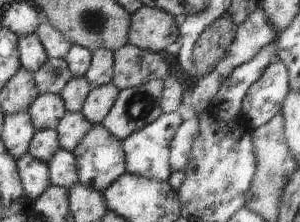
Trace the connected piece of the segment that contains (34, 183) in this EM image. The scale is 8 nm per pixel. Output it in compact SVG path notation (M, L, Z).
M28 152L16 160L20 181L25 189L26 196L32 202L50 185L48 164L33 158Z

